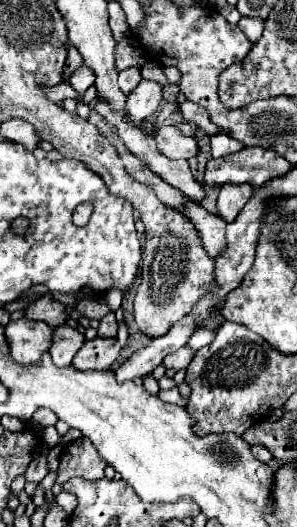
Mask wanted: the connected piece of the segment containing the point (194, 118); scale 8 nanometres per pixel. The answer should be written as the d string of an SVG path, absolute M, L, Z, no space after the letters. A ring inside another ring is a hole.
M185 100L185 102L181 102L179 104L179 110L181 110L181 114L183 114L183 118L187 120L187 122L195 122L201 130L205 130L205 134L209 134L209 136L213 136L213 134L217 134L221 128L217 128L211 120L209 120L209 116L207 116L207 112L201 108L201 106L197 106L197 104L193 104L193 102L189 102L189 100Z

